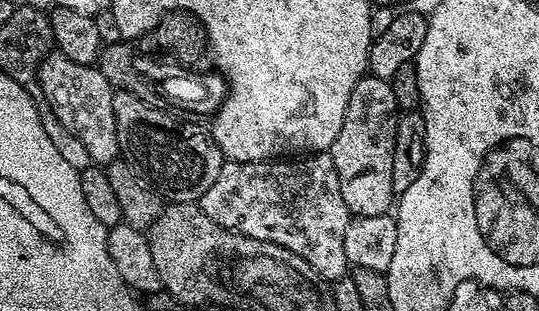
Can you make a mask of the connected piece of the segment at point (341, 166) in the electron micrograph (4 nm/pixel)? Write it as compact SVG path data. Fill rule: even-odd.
M365 75L349 95L345 123L329 150L341 183L341 199L352 215L381 215L392 208L397 194L393 191L393 147L401 110L386 77ZM392 200L392 201L391 201Z

